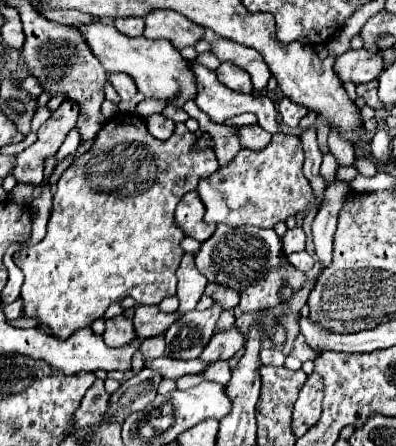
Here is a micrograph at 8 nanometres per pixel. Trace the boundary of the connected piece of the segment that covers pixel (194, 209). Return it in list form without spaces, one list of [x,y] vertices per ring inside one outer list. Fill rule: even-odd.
[[[187,192],[175,210],[175,222],[187,236],[199,242],[205,242],[215,232],[215,224],[205,224],[203,214],[205,210],[203,210],[203,202],[199,194]]]

